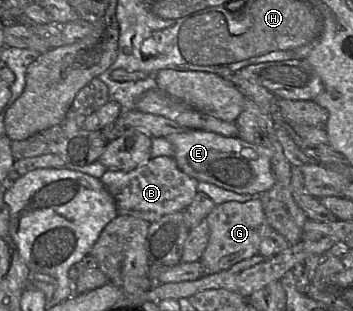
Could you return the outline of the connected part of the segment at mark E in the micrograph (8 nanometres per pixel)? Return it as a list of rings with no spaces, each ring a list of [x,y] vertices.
[[[191,130],[165,137],[174,148],[178,167],[198,181],[212,183],[238,194],[258,196],[275,184],[269,152],[239,137],[225,137],[205,130]]]

